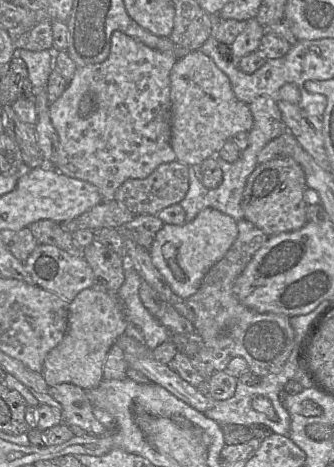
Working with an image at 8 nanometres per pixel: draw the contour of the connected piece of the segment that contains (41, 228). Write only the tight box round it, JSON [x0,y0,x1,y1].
[28,220,83,257]

